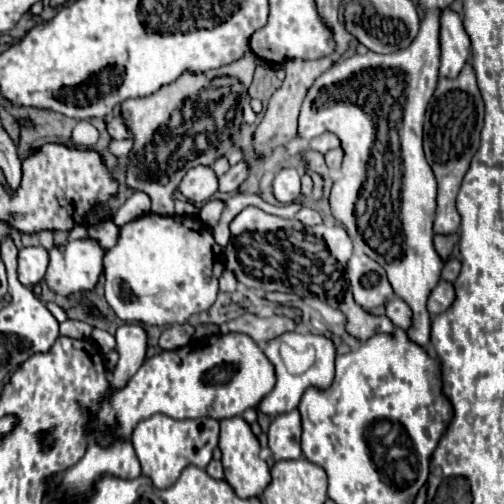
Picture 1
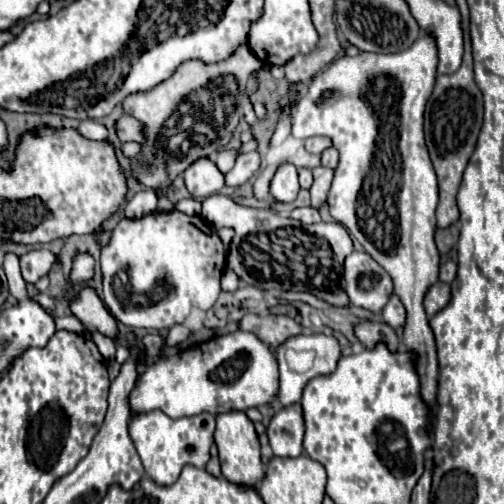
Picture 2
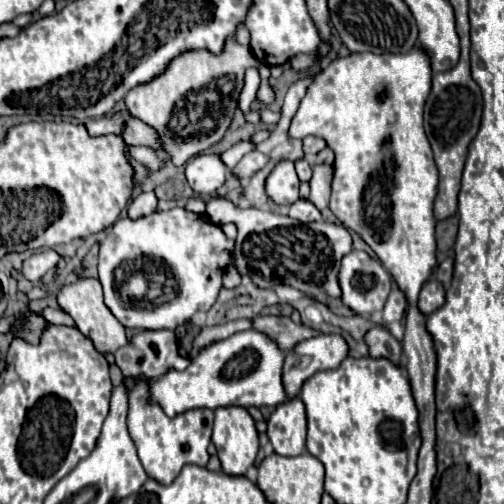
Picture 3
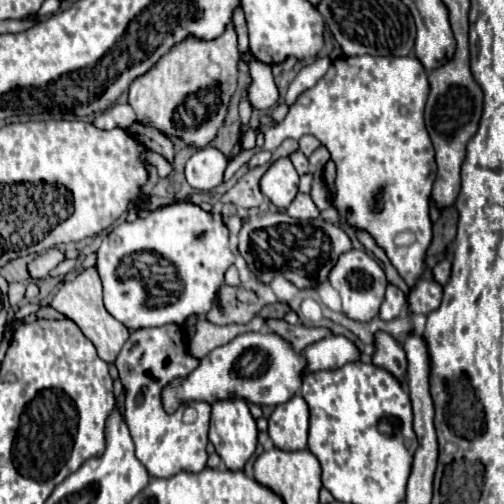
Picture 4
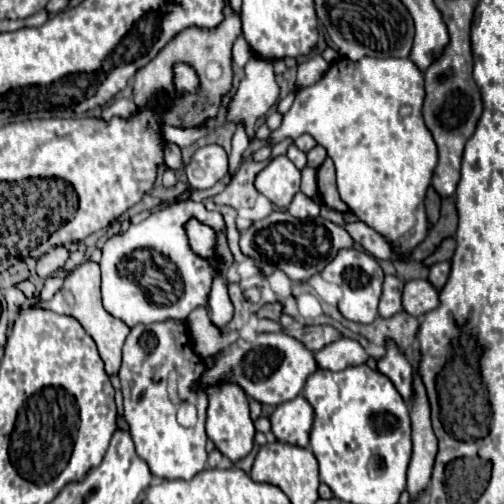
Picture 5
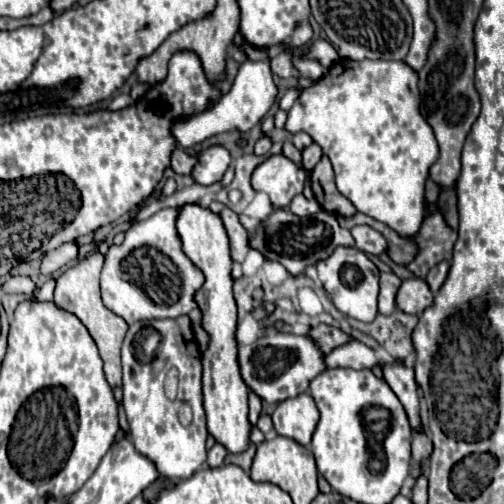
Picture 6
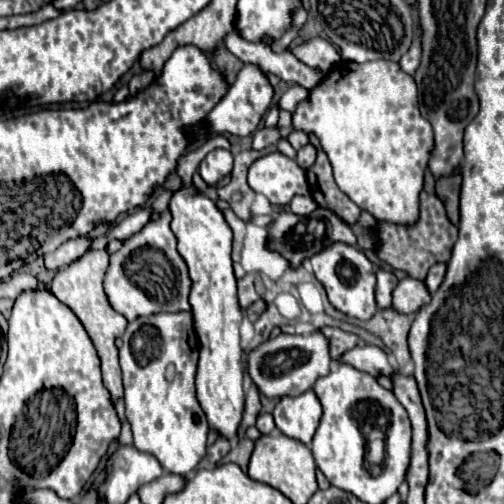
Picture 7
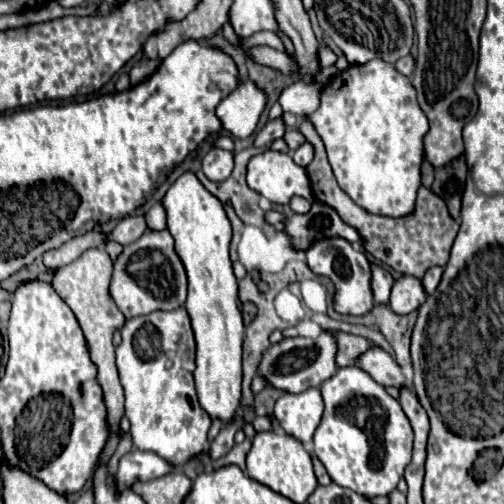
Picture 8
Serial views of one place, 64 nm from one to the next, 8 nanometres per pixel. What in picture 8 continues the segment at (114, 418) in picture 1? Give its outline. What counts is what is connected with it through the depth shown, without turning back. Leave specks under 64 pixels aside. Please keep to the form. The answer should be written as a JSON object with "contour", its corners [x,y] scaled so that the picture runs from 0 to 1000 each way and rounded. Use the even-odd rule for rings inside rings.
{"contour":[[[639,659],[631,671],[563,671],[556,683],[536,687],[516,718],[516,742],[528,758],[563,778],[603,778],[611,770],[631,770],[643,754],[667,742],[667,667],[659,659]]]}

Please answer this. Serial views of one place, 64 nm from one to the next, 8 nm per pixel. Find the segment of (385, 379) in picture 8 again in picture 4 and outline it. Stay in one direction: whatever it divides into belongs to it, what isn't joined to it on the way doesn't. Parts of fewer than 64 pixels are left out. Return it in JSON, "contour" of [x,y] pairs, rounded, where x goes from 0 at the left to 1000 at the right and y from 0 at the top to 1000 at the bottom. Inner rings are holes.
{"contour":[[[667,663],[619,683],[619,690],[607,690],[603,702],[611,714],[607,738],[667,734],[679,730],[683,722],[714,714],[714,694],[706,690],[706,683],[687,667],[667,667]]]}

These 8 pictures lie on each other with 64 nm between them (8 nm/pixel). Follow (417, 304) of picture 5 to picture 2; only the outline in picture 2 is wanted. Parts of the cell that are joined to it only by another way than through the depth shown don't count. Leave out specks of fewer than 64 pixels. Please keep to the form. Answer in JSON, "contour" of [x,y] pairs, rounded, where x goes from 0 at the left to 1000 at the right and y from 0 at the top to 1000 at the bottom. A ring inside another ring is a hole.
{"contour":[[[865,560],[849,571],[845,587],[841,587],[841,615],[853,627],[861,627],[869,615],[877,615],[893,595],[893,567],[881,560]]]}

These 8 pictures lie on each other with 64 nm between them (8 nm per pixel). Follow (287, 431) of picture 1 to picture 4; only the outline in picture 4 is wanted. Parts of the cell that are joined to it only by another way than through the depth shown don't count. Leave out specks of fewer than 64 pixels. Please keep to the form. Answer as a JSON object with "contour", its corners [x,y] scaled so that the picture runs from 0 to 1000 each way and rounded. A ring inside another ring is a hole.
{"contour":[[[587,782],[579,794],[548,806],[532,837],[536,837],[532,861],[552,889],[563,893],[607,889],[615,810],[599,786]]]}

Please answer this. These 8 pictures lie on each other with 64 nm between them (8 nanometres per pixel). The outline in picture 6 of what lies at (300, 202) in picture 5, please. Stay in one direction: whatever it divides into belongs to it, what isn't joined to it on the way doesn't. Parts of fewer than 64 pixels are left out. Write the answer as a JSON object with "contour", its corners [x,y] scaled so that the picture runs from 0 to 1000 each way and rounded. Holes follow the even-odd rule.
{"contour":[[[591,385],[579,401],[575,401],[575,417],[587,429],[619,429],[635,417],[635,405],[623,393],[607,393],[603,385]]]}

